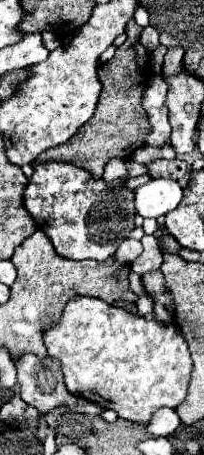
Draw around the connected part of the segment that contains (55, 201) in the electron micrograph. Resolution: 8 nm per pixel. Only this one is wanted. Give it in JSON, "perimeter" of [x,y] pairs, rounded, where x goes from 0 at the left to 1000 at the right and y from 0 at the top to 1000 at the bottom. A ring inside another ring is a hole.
{"perimeter":[[[211,354],[162,367],[162,380],[123,407],[123,459],[152,468],[181,503],[230,512],[279,560],[319,569],[525,574],[662,503],[662,433],[613,402],[711,380],[711,363],[632,354],[623,389],[564,393],[534,411],[525,398],[466,393],[436,376],[358,358]]]}

